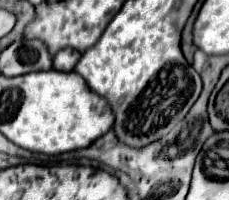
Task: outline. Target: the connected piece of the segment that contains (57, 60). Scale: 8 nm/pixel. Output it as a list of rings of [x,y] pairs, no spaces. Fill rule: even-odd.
[[[60,49],[54,57],[52,57],[52,67],[56,71],[72,71],[74,65],[78,63],[80,59],[80,53],[76,49]]]

